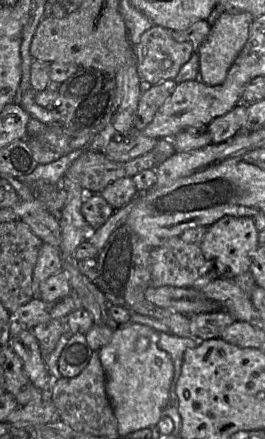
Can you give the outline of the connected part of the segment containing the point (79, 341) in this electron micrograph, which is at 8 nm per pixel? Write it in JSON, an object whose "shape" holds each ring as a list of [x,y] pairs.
{"shape":[[[84,334],[71,335],[58,359],[61,375],[64,378],[78,376],[89,363],[92,354],[93,350],[88,345]]]}

